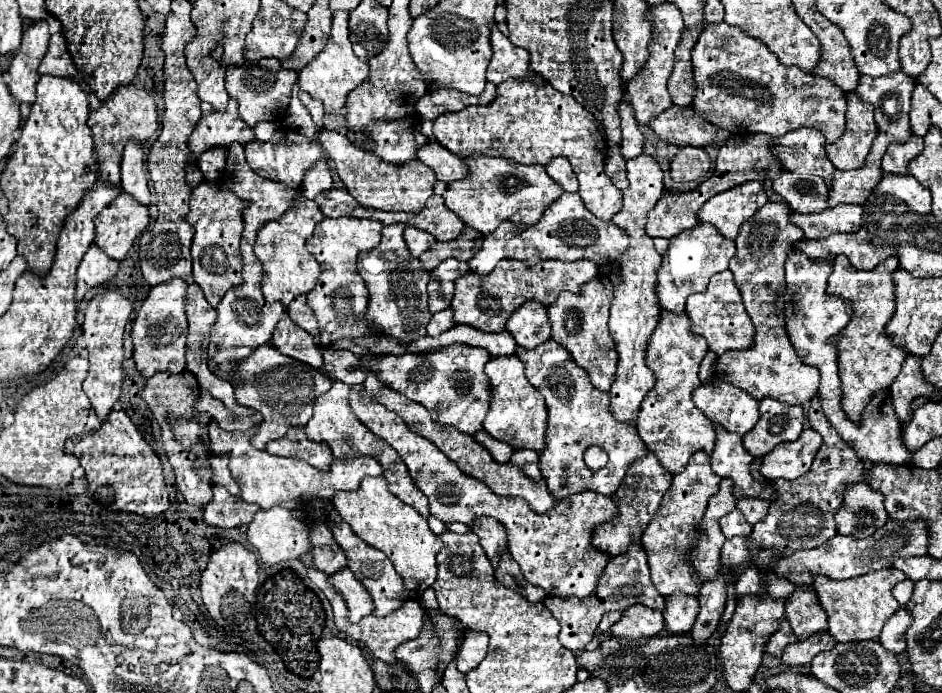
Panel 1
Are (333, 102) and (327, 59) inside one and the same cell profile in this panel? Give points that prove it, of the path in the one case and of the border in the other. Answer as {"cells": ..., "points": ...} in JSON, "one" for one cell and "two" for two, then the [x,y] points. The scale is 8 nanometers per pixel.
{"cells":"one","points":[[326,77]]}

